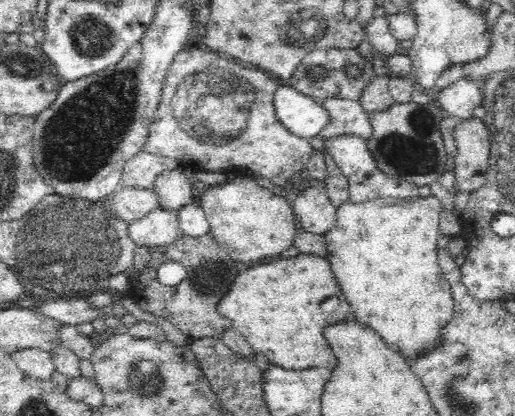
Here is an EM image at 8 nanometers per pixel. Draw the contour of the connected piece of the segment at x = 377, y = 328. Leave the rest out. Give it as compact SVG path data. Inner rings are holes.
M432 194L427 198L421 198L421 196L418 195L413 196L413 198L406 198L402 201L384 202L379 199L363 204L354 204L349 200L349 202L342 204L337 209L336 224L323 235L327 248L325 257L331 262L333 275L338 281L345 299L350 303L353 312L351 318L369 326L374 332L376 332L376 334L379 334L384 339L384 343L386 343L392 351L400 353L400 355L402 355L402 357L404 357L409 363L412 362L412 360L416 360L416 357L423 356L425 353L430 353L433 349L437 348L440 328L450 320L450 317L452 317L454 312L454 297L451 291L451 286L446 278L444 278L444 274L442 274L437 255L439 248L436 245L436 242L438 242L439 222L442 210L443 208L440 200Z

